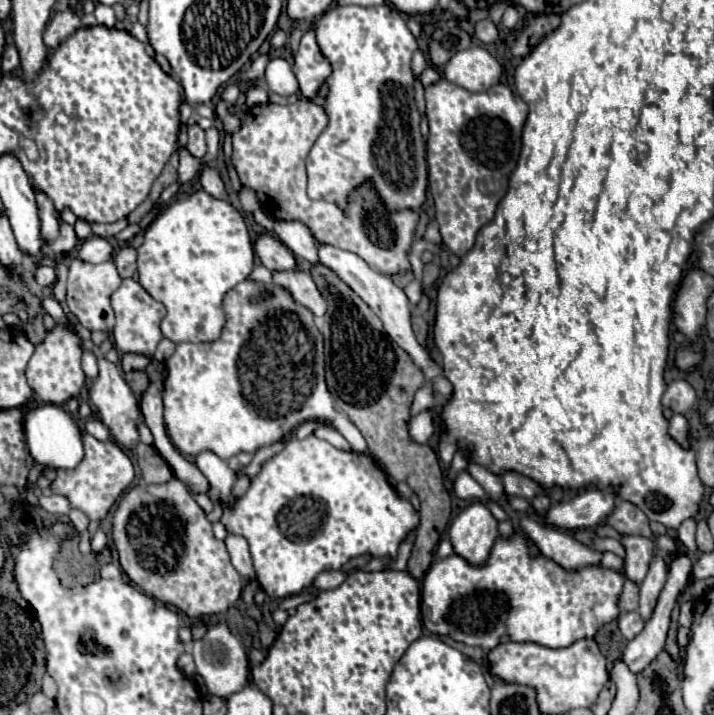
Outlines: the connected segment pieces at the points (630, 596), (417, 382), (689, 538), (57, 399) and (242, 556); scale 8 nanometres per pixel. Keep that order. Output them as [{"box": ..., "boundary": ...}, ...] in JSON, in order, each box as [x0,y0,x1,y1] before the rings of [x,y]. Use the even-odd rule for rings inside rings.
[{"box":[618,575,638,611],"boundary":[[[624,575],[624,589],[618,599],[620,611],[636,611],[638,609],[638,585],[634,585],[626,575]]]},{"box":[310,263,450,581],"boundary":[[[316,263],[316,265],[310,265],[310,275],[314,283],[318,285],[318,291],[322,293],[324,301],[328,303],[328,311],[322,317],[320,333],[324,337],[324,369],[326,369],[326,385],[330,389],[330,395],[334,397],[336,407],[342,409],[348,415],[348,419],[360,429],[362,437],[368,443],[370,453],[386,467],[388,475],[392,475],[396,481],[406,481],[420,499],[420,525],[416,529],[418,535],[416,535],[416,543],[412,549],[412,557],[408,559],[406,571],[414,579],[422,581],[424,573],[428,571],[432,563],[432,551],[440,541],[440,533],[446,529],[448,519],[450,519],[450,495],[442,485],[442,469],[440,469],[438,457],[428,445],[412,443],[408,435],[408,419],[410,419],[410,405],[412,405],[414,393],[426,383],[422,377],[422,369],[418,369],[414,361],[406,357],[406,351],[402,347],[394,345],[394,341],[386,337],[386,331],[382,323],[378,321],[378,317],[372,313],[372,309],[332,269],[326,269],[326,265]]]},{"box":[678,519,698,553],"boundary":[[[696,519],[682,521],[682,525],[678,527],[678,537],[680,537],[680,541],[684,543],[684,547],[686,547],[690,553],[696,553],[696,551],[698,551],[696,541],[694,541],[694,535],[696,535]]]},{"box":[26,323,86,405],"boundary":[[[56,323],[56,327],[46,333],[44,341],[40,345],[36,345],[34,355],[28,361],[28,369],[26,369],[28,385],[42,401],[54,403],[54,405],[64,405],[68,399],[72,399],[80,393],[80,389],[86,381],[80,359],[82,359],[82,339],[80,339],[76,327],[64,327],[64,325]]]},{"box":[224,535,256,579],"boundary":[[[228,535],[224,543],[226,543],[226,549],[230,553],[230,559],[232,559],[232,565],[236,567],[236,571],[244,579],[256,579],[256,573],[254,573],[254,565],[252,565],[252,557],[250,557],[246,539],[244,537],[238,537],[238,535]]]}]

